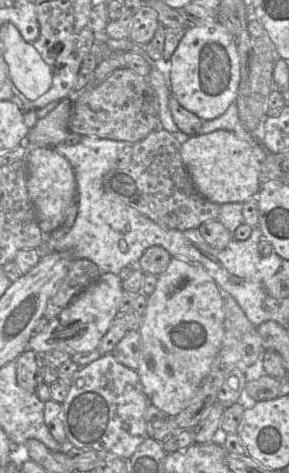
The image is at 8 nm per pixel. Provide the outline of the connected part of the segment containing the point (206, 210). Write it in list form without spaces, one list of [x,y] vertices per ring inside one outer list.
[[[162,128],[153,130],[144,139],[133,144],[131,161],[127,167],[113,168],[103,176],[104,191],[163,227],[186,230],[217,219],[220,205],[209,201],[196,190],[183,165],[180,148],[181,144],[174,134]]]

